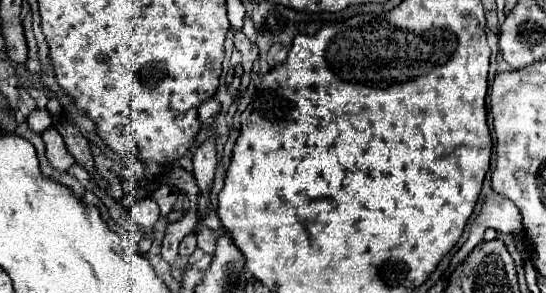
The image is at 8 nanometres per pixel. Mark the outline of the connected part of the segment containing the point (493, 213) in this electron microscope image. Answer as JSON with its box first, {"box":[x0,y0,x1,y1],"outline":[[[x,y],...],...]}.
{"box":[443,191,522,277],"outline":[[[488,191],[484,195],[482,209],[480,209],[478,217],[474,219],[474,223],[470,225],[470,235],[468,235],[464,245],[452,255],[452,261],[445,270],[443,277],[449,277],[452,271],[464,261],[464,257],[482,241],[484,231],[488,227],[502,231],[502,233],[522,233],[520,211],[516,209],[514,203],[510,203],[506,197],[502,197],[494,191]]]}

